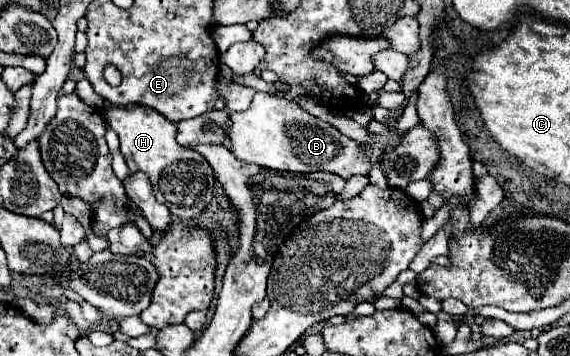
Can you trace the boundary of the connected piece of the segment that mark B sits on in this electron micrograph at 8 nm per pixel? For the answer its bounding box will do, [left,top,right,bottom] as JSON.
[231,92,371,180]

